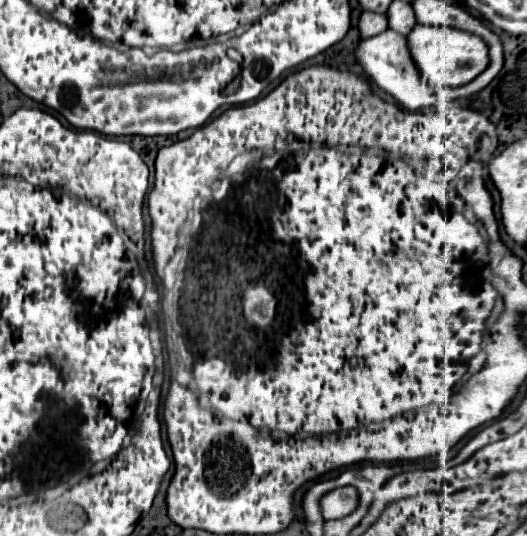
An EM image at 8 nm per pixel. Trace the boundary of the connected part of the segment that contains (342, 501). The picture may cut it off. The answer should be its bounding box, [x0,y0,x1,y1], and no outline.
[319,486,357,520]

